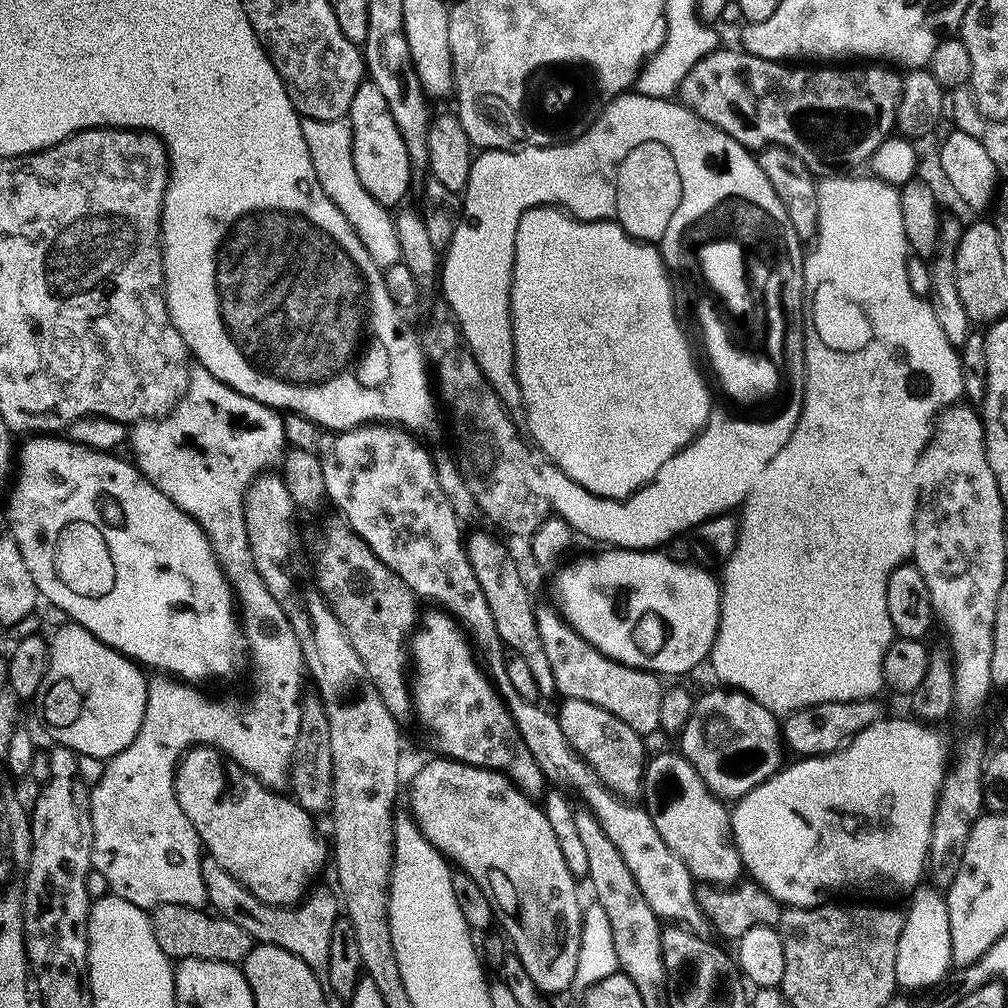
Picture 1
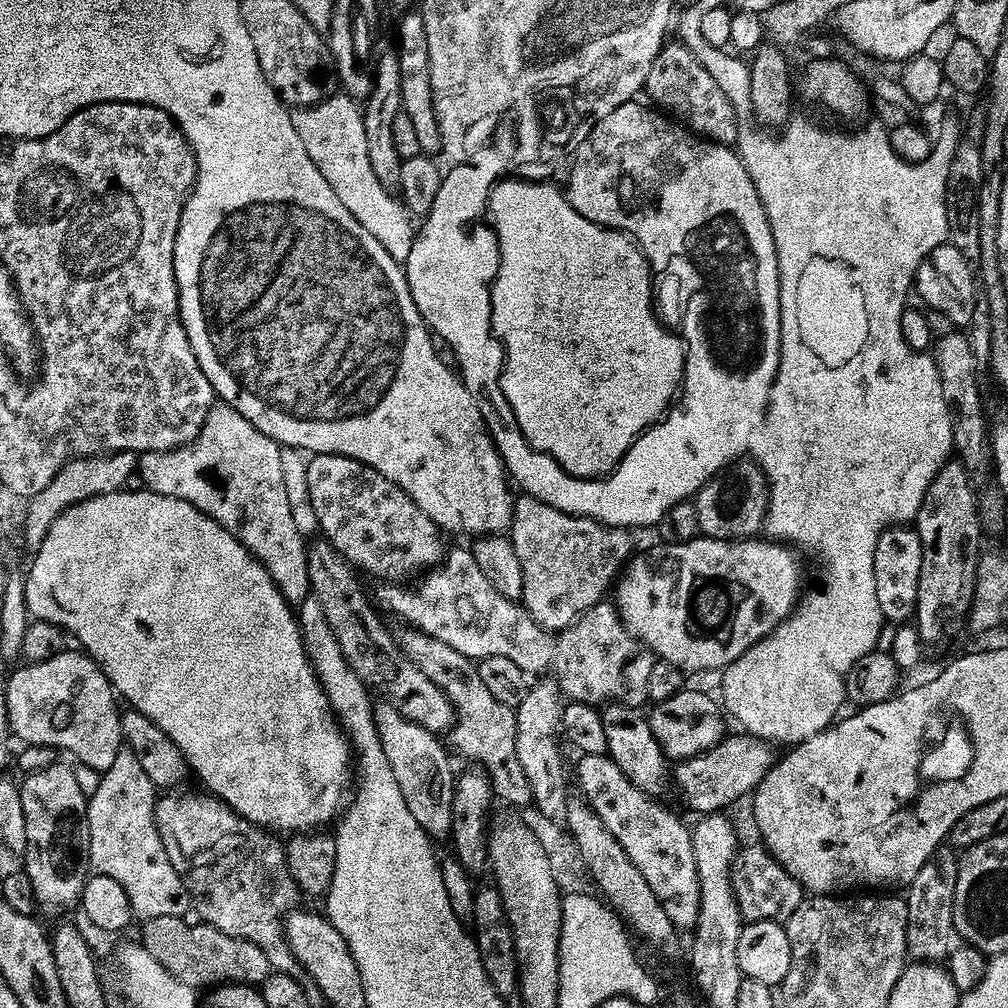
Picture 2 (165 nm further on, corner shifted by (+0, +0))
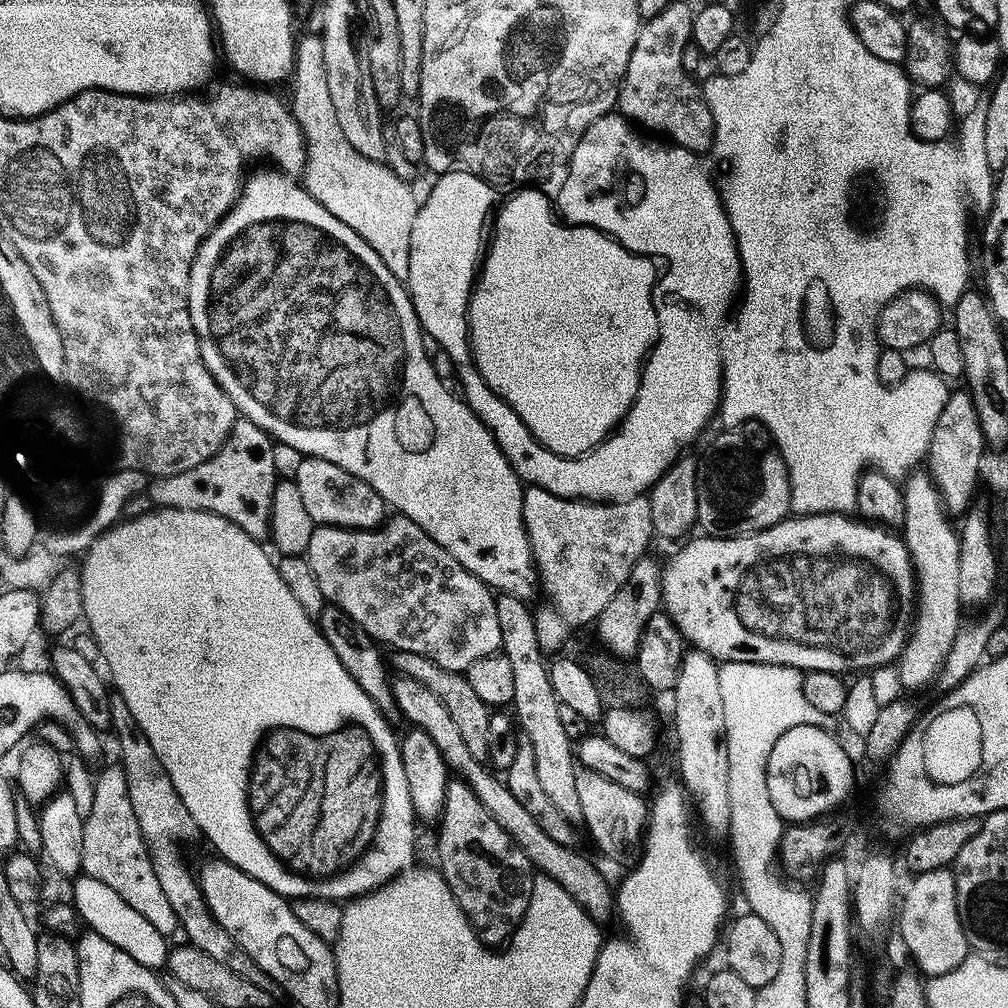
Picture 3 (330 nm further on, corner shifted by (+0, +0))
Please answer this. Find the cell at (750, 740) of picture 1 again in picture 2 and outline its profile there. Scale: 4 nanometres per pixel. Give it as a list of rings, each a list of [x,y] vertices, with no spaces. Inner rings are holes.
[[[685,690],[651,709],[653,712],[648,716],[648,724],[652,727],[654,738],[660,743],[660,748],[669,761],[689,760],[718,747],[726,735],[726,729],[721,705],[717,701],[716,704],[704,692]]]

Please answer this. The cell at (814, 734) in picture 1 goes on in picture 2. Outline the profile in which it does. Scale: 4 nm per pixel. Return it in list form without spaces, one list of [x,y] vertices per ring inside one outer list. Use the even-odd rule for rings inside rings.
[[[747,734],[739,735],[725,735],[718,747],[675,765],[676,788],[681,798],[694,811],[700,812],[701,817],[727,813],[727,808],[734,807],[743,796],[751,797],[778,762],[777,749],[767,740]]]

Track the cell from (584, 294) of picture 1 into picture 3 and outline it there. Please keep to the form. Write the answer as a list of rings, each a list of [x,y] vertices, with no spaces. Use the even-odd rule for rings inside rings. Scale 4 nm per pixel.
[[[537,195],[522,196],[504,212],[503,219],[498,229],[490,240],[490,247],[486,252],[486,259],[482,264],[476,286],[472,290],[472,301],[468,307],[468,329],[472,335],[472,357],[476,360],[478,370],[482,378],[486,378],[486,386],[498,394],[513,408],[526,422],[532,436],[542,446],[546,446],[554,454],[566,458],[570,462],[584,460],[584,458],[596,458],[596,454],[602,450],[604,434],[608,428],[626,414],[626,420],[630,420],[634,408],[640,402],[646,372],[648,366],[662,342],[662,322],[660,322],[660,310],[656,302],[658,288],[664,286],[664,278],[654,278],[654,258],[648,252],[634,250],[632,254],[626,250],[628,244],[620,242],[618,238],[604,236],[600,232],[580,232],[578,226],[561,222],[553,212],[552,207],[545,207],[545,202]]]

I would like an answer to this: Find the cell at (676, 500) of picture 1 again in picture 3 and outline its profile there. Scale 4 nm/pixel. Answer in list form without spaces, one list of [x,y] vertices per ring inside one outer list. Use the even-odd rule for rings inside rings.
[[[609,114],[604,119],[598,121],[597,124],[591,124],[584,135],[579,137],[577,146],[570,154],[570,163],[573,169],[573,175],[570,176],[570,182],[564,191],[564,201],[568,204],[566,206],[567,213],[563,219],[569,224],[578,226],[580,232],[600,232],[604,236],[612,236],[618,238],[620,242],[628,244],[628,252],[632,254],[634,250],[640,252],[648,252],[654,258],[655,275],[654,278],[664,278],[664,286],[666,288],[658,288],[656,292],[656,302],[658,302],[658,310],[660,310],[660,322],[662,322],[662,342],[648,366],[646,372],[646,386],[642,390],[640,402],[634,408],[630,420],[626,420],[626,414],[622,414],[622,418],[618,418],[608,432],[604,434],[604,442],[602,442],[602,450],[596,454],[596,458],[584,458],[584,460],[575,460],[570,462],[566,458],[562,458],[558,454],[554,454],[546,446],[542,446],[532,436],[532,431],[526,426],[526,422],[522,422],[522,418],[518,418],[516,411],[508,405],[502,398],[498,398],[498,394],[494,394],[494,390],[490,390],[490,386],[486,386],[486,378],[482,378],[482,374],[478,370],[476,360],[472,357],[472,335],[468,329],[468,307],[472,301],[472,290],[476,286],[478,273],[482,268],[482,257],[486,252],[486,231],[483,230],[485,212],[488,210],[490,193],[484,184],[476,180],[441,180],[437,179],[434,188],[428,198],[420,207],[418,218],[415,219],[413,233],[411,234],[411,258],[410,258],[410,274],[406,281],[407,289],[412,296],[412,305],[416,307],[416,313],[420,319],[420,326],[424,329],[427,339],[433,345],[437,344],[446,355],[452,359],[452,364],[456,367],[456,372],[460,375],[460,384],[464,387],[462,391],[462,399],[465,404],[470,406],[470,410],[474,410],[476,417],[481,420],[490,430],[490,434],[496,439],[496,445],[502,450],[502,454],[510,462],[510,466],[515,470],[517,476],[525,485],[533,488],[541,488],[550,494],[554,494],[563,500],[586,500],[589,504],[617,504],[623,500],[632,500],[636,496],[643,496],[651,492],[652,487],[666,475],[671,468],[676,465],[677,460],[685,455],[686,450],[704,431],[708,428],[708,423],[712,419],[717,419],[718,413],[722,408],[722,397],[724,394],[724,365],[722,363],[722,348],[718,343],[716,344],[716,331],[720,328],[720,323],[724,319],[727,321],[733,315],[734,309],[737,307],[738,301],[742,296],[742,289],[744,286],[744,267],[740,261],[740,252],[736,249],[736,235],[732,233],[732,227],[728,221],[728,215],[724,209],[724,204],[720,200],[720,193],[717,185],[708,177],[706,169],[700,165],[701,157],[695,152],[686,150],[685,148],[677,148],[671,142],[661,142],[656,138],[649,138],[647,135],[641,134],[629,121],[621,118],[616,114]]]

